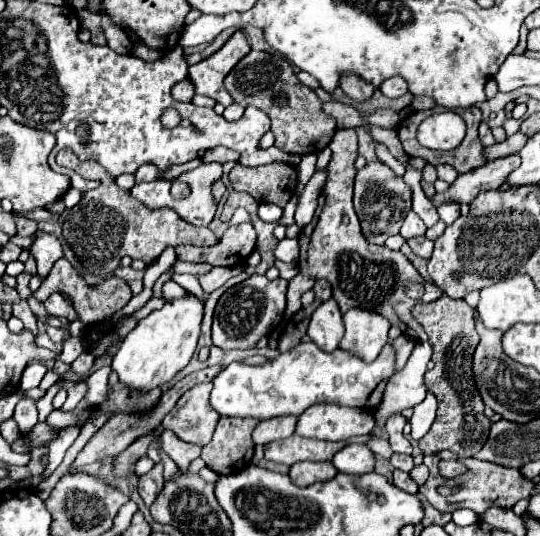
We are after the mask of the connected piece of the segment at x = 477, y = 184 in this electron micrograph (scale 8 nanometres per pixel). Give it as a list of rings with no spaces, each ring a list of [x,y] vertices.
[[[509,155],[503,159],[495,159],[483,167],[477,167],[475,171],[463,173],[455,179],[455,183],[445,193],[435,193],[433,203],[443,203],[449,199],[455,199],[459,203],[471,203],[479,191],[491,191],[505,183],[505,177],[519,167],[521,159],[519,155]]]

